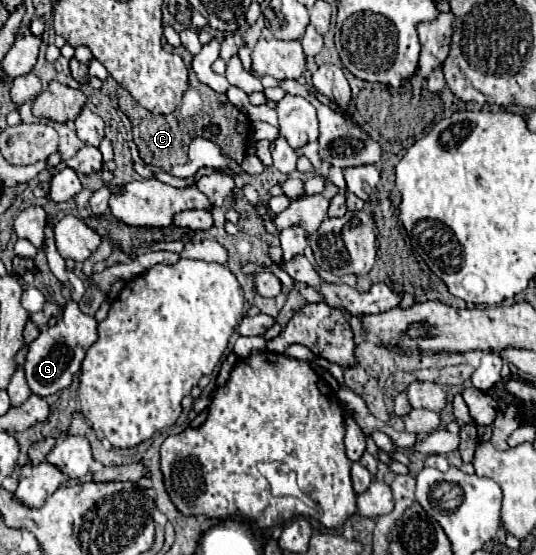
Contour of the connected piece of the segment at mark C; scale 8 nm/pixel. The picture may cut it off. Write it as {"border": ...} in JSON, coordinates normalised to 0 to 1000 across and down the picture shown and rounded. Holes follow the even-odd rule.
{"border":[[[310,77],[304,86],[317,95],[330,95],[336,99],[351,123],[353,137],[353,164],[347,164],[341,171],[336,191],[319,207],[304,207],[304,211],[289,211],[285,204],[278,204],[271,193],[263,193],[241,164],[233,164],[229,157],[218,157],[218,189],[222,196],[241,211],[248,234],[248,252],[256,268],[259,268],[259,279],[271,294],[278,297],[289,297],[289,301],[300,301],[308,308],[315,308],[323,297],[338,297],[338,294],[349,294],[349,268],[345,261],[353,261],[356,247],[360,243],[394,243],[390,229],[405,229],[405,247],[401,247],[401,258],[412,265],[416,276],[431,279],[431,285],[438,290],[453,290],[457,283],[457,250],[465,258],[465,214],[442,196],[435,193],[420,171],[412,168],[401,168],[390,153],[375,150],[368,142],[368,135],[360,132],[356,124],[356,112],[360,110],[360,99],[347,90],[341,83],[325,86]],[[450,222],[450,229],[446,229]],[[446,243],[457,243],[457,250],[446,250]],[[442,268],[442,276],[438,276]]]}

